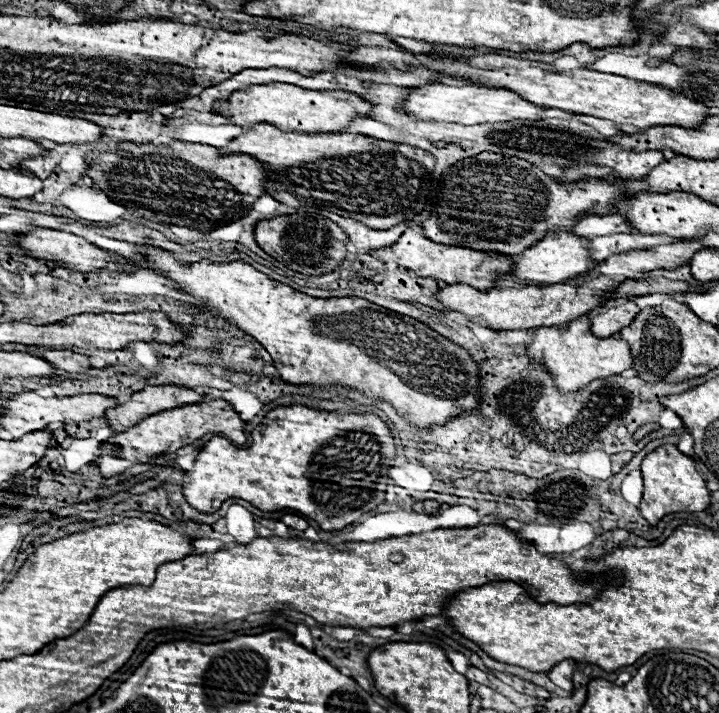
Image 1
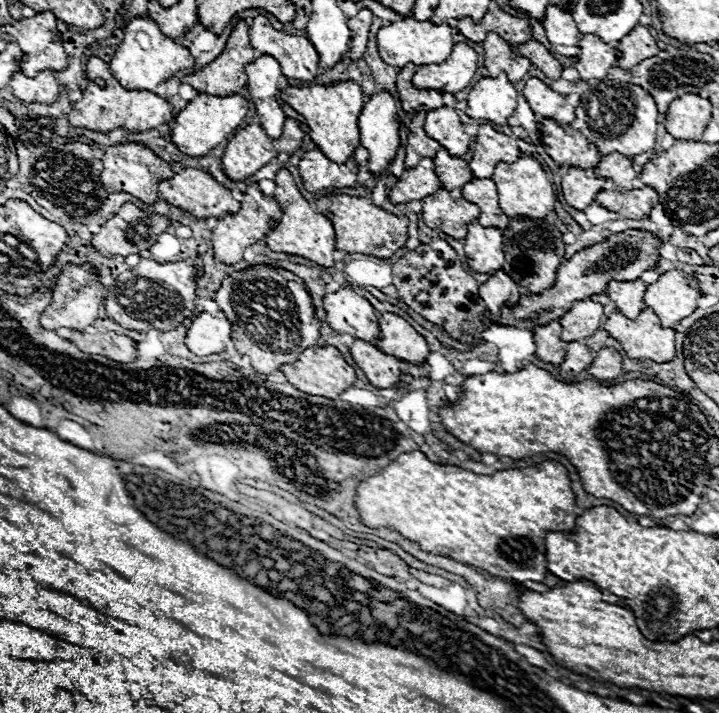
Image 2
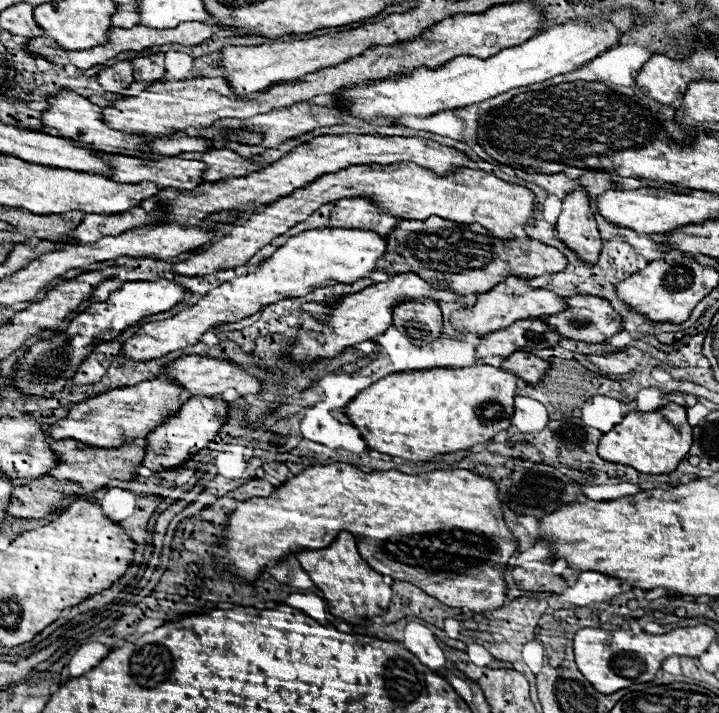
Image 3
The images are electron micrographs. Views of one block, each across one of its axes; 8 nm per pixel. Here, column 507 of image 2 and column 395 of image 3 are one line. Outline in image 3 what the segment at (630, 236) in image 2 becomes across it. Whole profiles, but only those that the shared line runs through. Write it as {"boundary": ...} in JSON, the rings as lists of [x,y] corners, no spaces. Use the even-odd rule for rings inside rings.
{"boundary":[[[432,300],[402,302],[394,308],[394,326],[414,344],[426,346],[440,338],[442,312]]]}

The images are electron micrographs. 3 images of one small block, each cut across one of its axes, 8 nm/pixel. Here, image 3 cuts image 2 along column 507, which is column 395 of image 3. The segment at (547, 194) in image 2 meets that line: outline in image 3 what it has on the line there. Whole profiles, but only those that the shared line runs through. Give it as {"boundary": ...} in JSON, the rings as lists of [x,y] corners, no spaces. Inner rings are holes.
{"boundary":[[[412,162],[408,164],[370,164],[370,166],[352,166],[340,172],[324,174],[310,182],[304,188],[298,188],[290,196],[276,200],[266,206],[262,212],[252,214],[246,222],[238,224],[224,240],[214,242],[206,250],[194,254],[192,258],[178,262],[174,272],[184,276],[202,276],[212,274],[222,268],[234,268],[246,264],[260,248],[270,244],[276,236],[288,232],[298,222],[304,222],[312,212],[316,212],[322,204],[336,202],[344,196],[372,196],[372,200],[380,200],[380,208],[384,212],[392,212],[392,216],[400,216],[404,220],[426,220],[430,216],[440,216],[458,224],[482,224],[492,232],[498,240],[512,240],[524,236],[522,230],[534,218],[534,192],[520,186],[510,184],[494,174],[484,170],[462,168],[460,172],[452,172],[452,176],[436,176],[428,172],[428,168],[420,168]]]}

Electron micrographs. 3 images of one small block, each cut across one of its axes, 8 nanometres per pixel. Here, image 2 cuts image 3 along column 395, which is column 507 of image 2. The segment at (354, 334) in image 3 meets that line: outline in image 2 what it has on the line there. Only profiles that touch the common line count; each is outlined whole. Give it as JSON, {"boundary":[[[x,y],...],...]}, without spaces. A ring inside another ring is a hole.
{"boundary":[[[498,270],[488,278],[488,282],[484,282],[480,286],[480,296],[488,304],[492,318],[500,318],[500,310],[504,306],[512,308],[518,304],[520,288],[510,276],[506,276],[502,270]]]}

